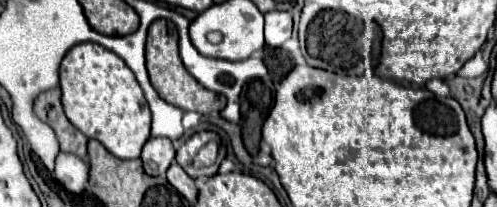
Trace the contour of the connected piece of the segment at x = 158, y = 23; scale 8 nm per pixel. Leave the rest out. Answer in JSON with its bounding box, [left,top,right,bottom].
[147,20,225,114]

